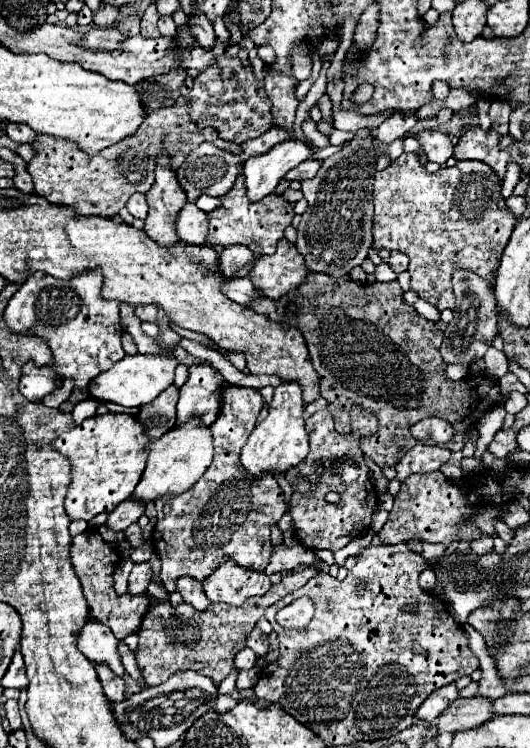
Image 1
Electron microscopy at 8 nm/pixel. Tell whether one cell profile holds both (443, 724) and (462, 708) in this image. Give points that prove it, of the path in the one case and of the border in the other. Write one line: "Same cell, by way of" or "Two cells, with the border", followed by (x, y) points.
Same cell, by way of (455, 721)

